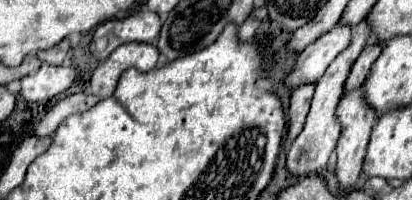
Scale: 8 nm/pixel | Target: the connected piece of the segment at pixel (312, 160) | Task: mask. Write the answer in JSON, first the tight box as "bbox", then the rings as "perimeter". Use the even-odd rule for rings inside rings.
{"bbox":[286,19,370,179],"perimeter":[[[364,19],[358,27],[354,27],[350,47],[346,47],[346,51],[342,51],[342,55],[338,55],[338,59],[334,59],[334,63],[326,69],[326,75],[322,75],[322,79],[318,79],[318,83],[316,83],[316,93],[312,97],[312,107],[310,107],[306,125],[304,125],[302,133],[290,145],[288,161],[286,161],[288,171],[294,173],[298,179],[306,177],[306,175],[320,175],[326,169],[328,157],[330,157],[332,149],[336,147],[336,141],[340,135],[340,127],[338,127],[338,119],[336,119],[336,107],[344,95],[346,73],[350,71],[354,59],[358,59],[358,55],[362,53],[364,45],[368,43],[368,37],[370,37],[370,27],[366,27],[366,19]]]}

